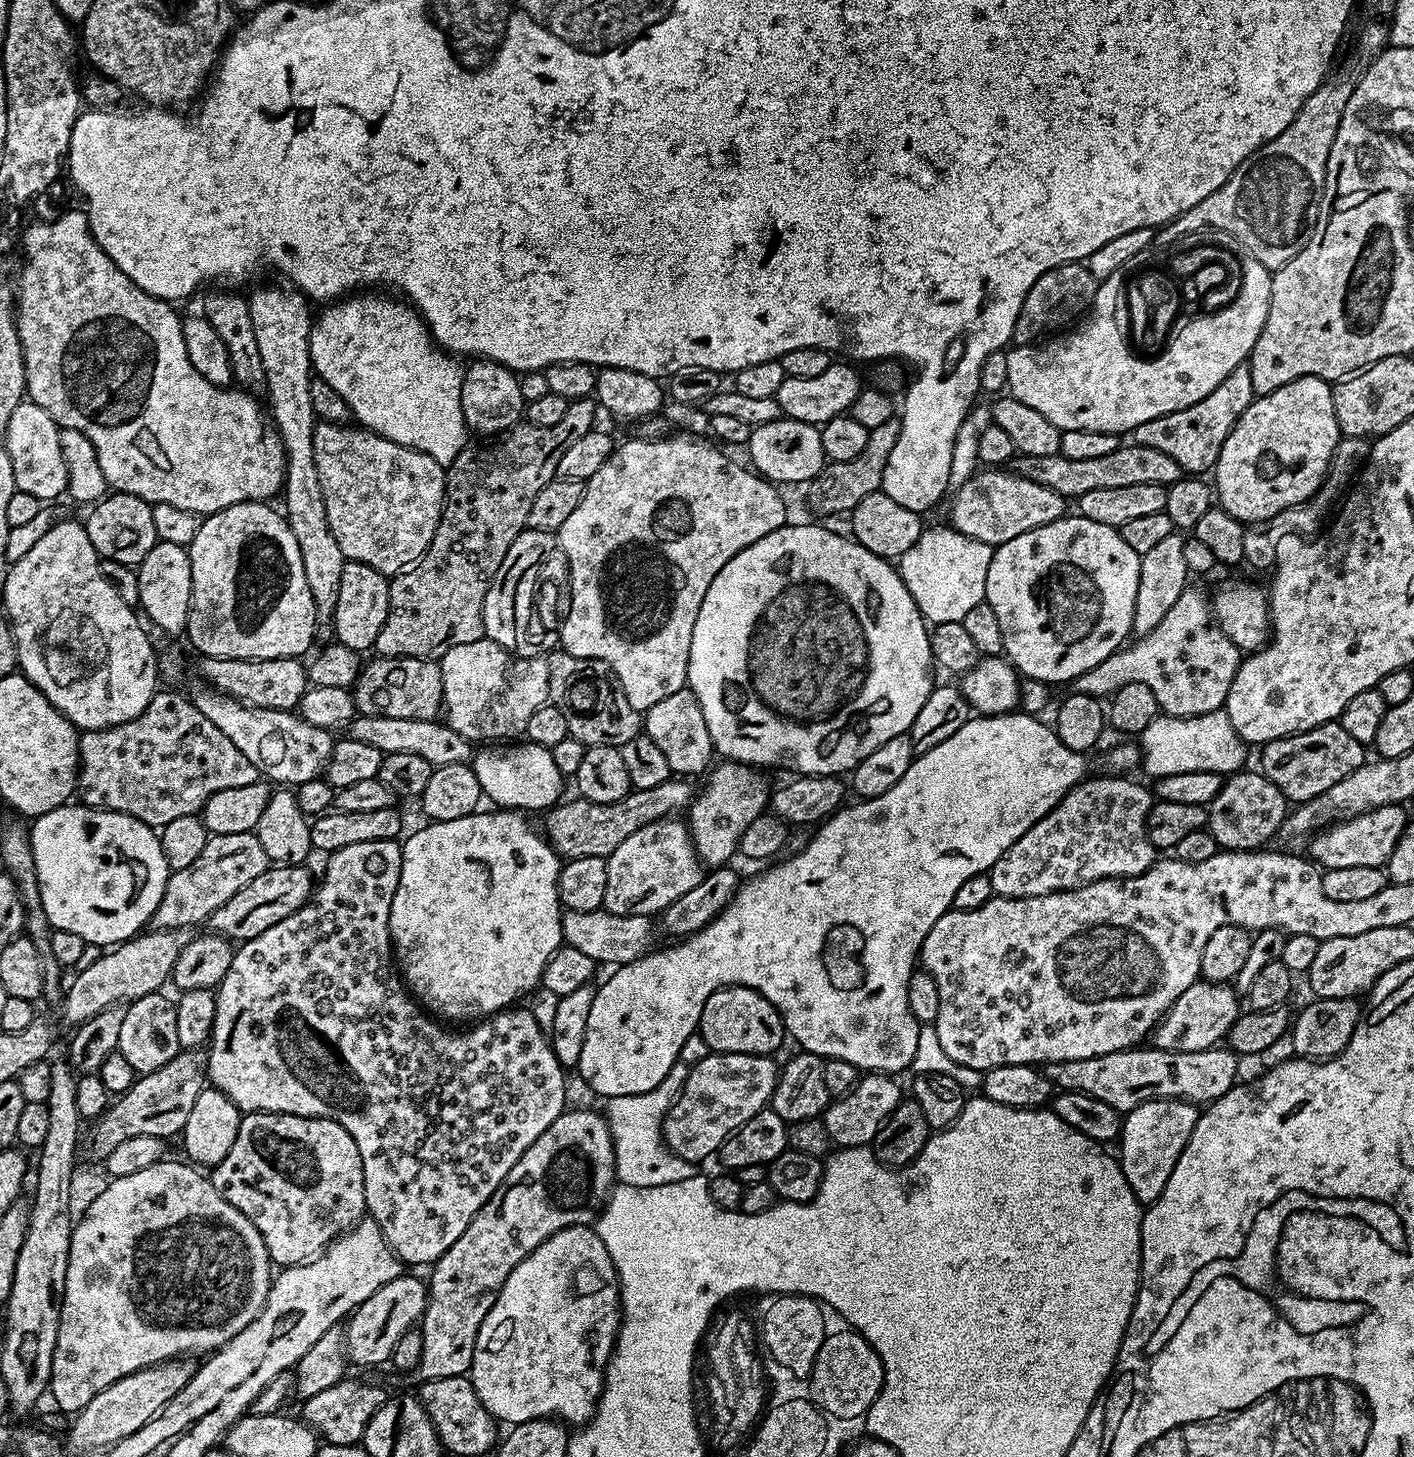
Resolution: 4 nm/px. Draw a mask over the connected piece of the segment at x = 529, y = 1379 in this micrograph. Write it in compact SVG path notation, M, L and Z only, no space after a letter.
M583 1224L570 1226L566 1230L558 1230L558 1234L554 1234L550 1238L546 1238L546 1242L542 1242L542 1246L535 1248L525 1260L518 1262L518 1266L514 1266L510 1278L506 1278L506 1282L494 1302L494 1306L490 1306L490 1314L486 1314L486 1318L478 1330L478 1338L474 1342L470 1379L485 1410L496 1417L497 1421L504 1423L505 1420L505 1425L508 1426L545 1418L559 1418L568 1426L587 1424L596 1413L596 1404L600 1401L600 1393L604 1390L604 1370L607 1368L608 1359L612 1357L612 1350L616 1346L616 1334L620 1330L622 1319L622 1313L618 1307L619 1302L620 1282L616 1279L616 1267L602 1238L596 1233L595 1227Z

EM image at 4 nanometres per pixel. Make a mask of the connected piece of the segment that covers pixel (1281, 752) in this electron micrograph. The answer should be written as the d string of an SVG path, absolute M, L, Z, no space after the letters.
M1339 722L1314 726L1305 732L1295 732L1293 736L1271 740L1259 752L1259 771L1270 782L1274 782L1278 790L1282 790L1285 800L1289 802L1318 798L1323 792L1330 790L1334 782L1342 782L1346 774L1354 774L1358 766L1366 763L1365 745L1350 738L1350 734L1342 730Z

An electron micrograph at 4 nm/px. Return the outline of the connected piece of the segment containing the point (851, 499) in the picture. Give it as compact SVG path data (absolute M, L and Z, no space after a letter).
M893 418L869 431L866 447L862 449L862 454L858 454L858 458L850 458L850 462L829 463L824 467L817 476L807 481L809 506L824 516L836 516L839 512L848 514L858 506L858 502L862 502L862 498L881 491L886 462L890 458L890 450L894 450L899 433L899 419Z

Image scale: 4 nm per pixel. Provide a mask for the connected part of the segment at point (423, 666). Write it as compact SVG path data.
M380 656L373 664L365 663L361 667L354 685L354 699L357 713L365 716L435 720L444 708L442 670L435 659Z

